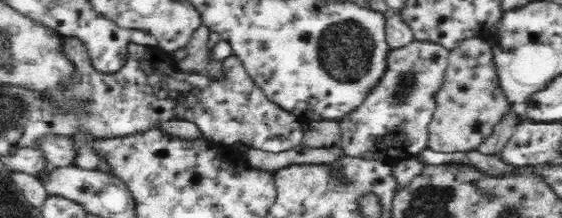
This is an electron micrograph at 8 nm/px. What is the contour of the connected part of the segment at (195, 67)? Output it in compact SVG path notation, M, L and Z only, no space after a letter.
M201 23L191 33L187 43L188 54L180 62L176 62L179 70L206 76L210 80L225 80L225 65L223 59L213 57L211 50L207 49L210 28Z

